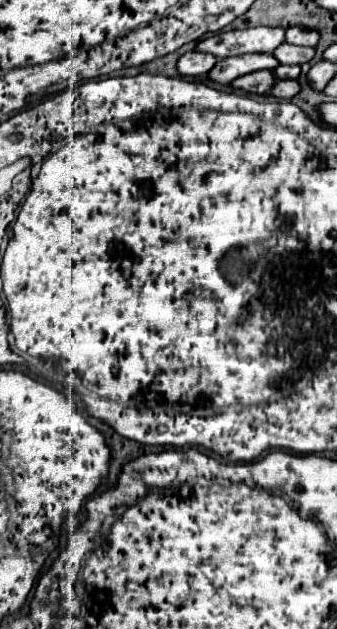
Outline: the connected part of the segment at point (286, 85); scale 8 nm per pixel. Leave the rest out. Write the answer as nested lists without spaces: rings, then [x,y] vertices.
[[[291,79],[277,81],[277,83],[273,85],[273,89],[271,89],[271,93],[273,93],[275,97],[281,97],[281,99],[291,99],[291,97],[295,97],[299,91],[301,91],[299,81],[291,81]]]

